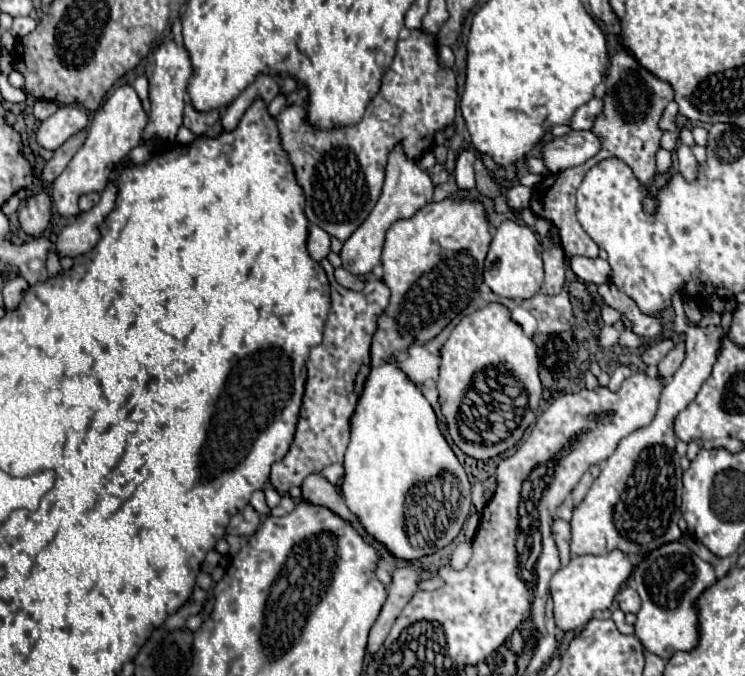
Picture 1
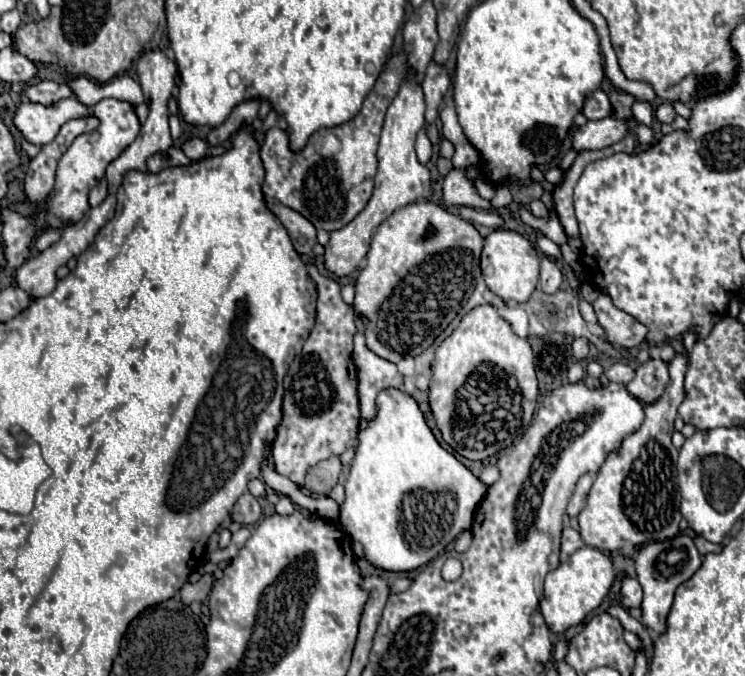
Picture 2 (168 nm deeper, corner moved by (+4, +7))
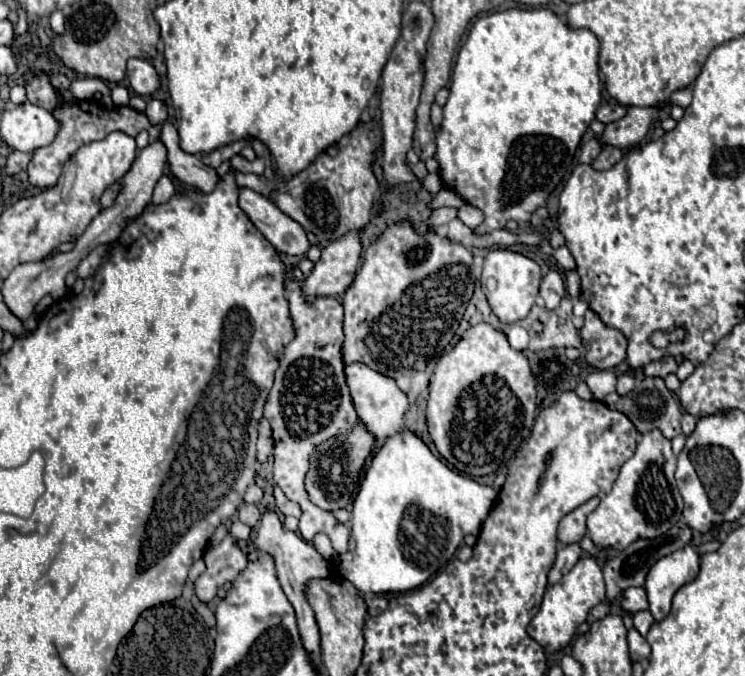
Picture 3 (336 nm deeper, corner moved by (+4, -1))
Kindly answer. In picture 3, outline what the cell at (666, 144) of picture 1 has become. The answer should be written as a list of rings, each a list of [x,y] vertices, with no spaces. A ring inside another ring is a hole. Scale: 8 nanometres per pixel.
[[[606,103],[598,109],[596,113],[596,119],[602,121],[602,123],[614,123],[618,119],[622,119],[626,115],[626,107],[620,105],[620,103]]]

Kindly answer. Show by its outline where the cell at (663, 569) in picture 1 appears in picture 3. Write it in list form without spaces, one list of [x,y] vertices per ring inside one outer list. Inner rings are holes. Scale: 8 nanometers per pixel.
[[[694,547],[680,549],[662,557],[656,565],[652,565],[646,577],[646,593],[650,603],[650,613],[656,621],[664,619],[670,613],[670,603],[674,593],[690,583],[698,575],[698,553]]]

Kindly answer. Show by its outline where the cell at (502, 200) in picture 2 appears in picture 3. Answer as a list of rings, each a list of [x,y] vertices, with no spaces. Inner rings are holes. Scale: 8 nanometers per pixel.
[[[464,205],[464,207],[458,209],[458,219],[460,219],[464,225],[468,225],[470,229],[474,229],[476,225],[480,225],[480,221],[482,221],[484,217],[482,217],[482,213],[480,213],[478,209],[472,209],[470,205]]]

